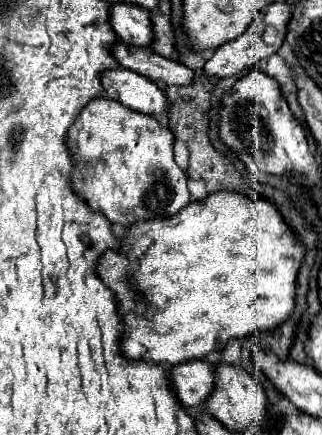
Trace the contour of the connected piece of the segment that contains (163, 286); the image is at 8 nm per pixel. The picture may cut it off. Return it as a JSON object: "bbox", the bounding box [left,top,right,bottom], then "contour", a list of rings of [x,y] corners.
{"bbox":[96,191,304,407],"contour":[[[218,191],[202,201],[188,203],[188,207],[172,217],[150,219],[128,227],[128,233],[120,239],[120,249],[108,249],[98,259],[96,275],[114,291],[116,309],[124,323],[120,355],[124,359],[174,365],[168,369],[172,391],[176,391],[184,407],[196,407],[206,401],[214,387],[214,365],[192,359],[222,351],[230,337],[242,339],[244,335],[272,331],[282,325],[294,311],[296,275],[302,259],[304,245],[288,229],[272,203],[252,203],[246,195]]]}

